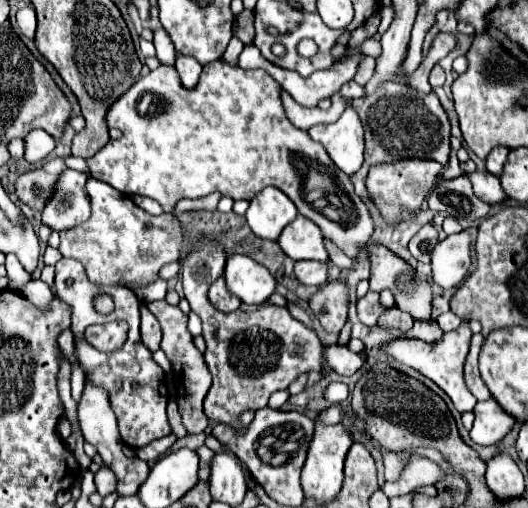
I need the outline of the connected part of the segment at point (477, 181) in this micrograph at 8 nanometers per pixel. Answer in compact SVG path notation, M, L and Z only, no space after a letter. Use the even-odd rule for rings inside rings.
M475 171L475 173L469 173L469 179L473 183L473 189L477 193L479 199L483 199L485 203L489 205L495 205L495 203L501 203L507 199L507 193L503 191L501 183L499 183L499 177L487 173L487 171Z

